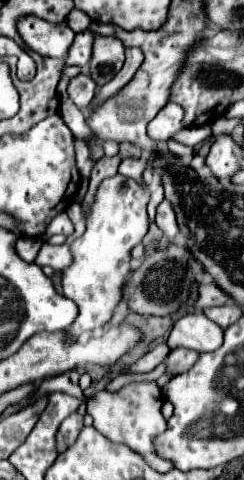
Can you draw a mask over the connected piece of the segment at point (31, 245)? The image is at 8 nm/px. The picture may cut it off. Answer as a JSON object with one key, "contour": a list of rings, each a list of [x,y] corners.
{"contour":[[[18,238],[16,242],[16,252],[18,256],[24,260],[24,262],[34,262],[34,258],[38,256],[38,250],[42,246],[42,240],[40,238]]]}

